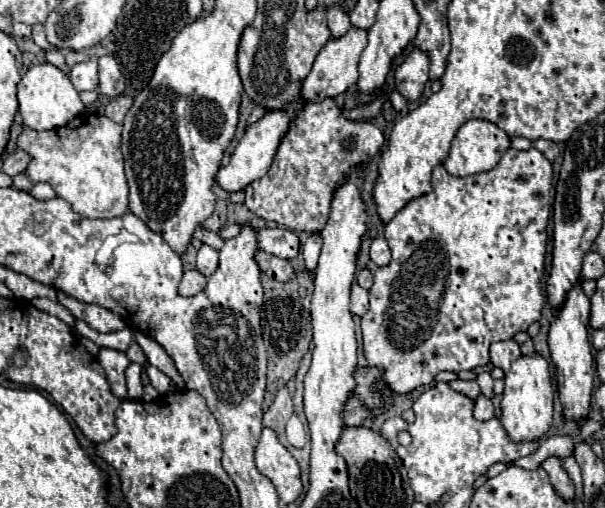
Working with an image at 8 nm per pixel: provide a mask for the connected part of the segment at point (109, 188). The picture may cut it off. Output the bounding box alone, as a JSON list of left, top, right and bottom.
[18,112,128,218]

